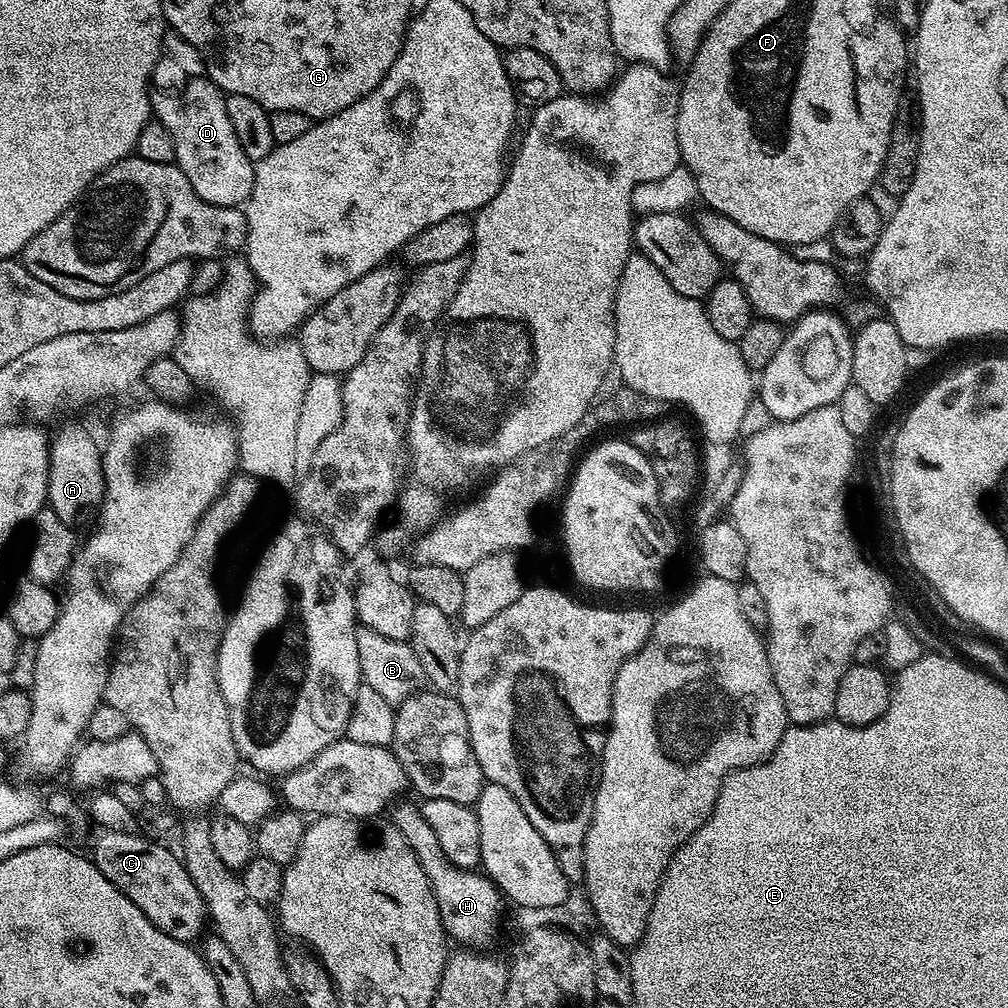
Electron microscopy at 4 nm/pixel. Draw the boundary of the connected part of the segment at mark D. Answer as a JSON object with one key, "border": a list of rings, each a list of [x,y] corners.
{"border":[[[192,78],[187,81],[181,96],[167,96],[164,92],[153,91],[152,111],[155,119],[166,130],[170,130],[170,138],[174,138],[176,151],[175,165],[186,174],[190,186],[194,186],[194,194],[214,206],[230,206],[235,208],[247,201],[248,195],[254,190],[254,174],[256,165],[253,160],[246,158],[242,145],[234,135],[234,126],[230,126],[230,117],[226,114],[225,93],[221,92],[211,80],[207,78]]]}

